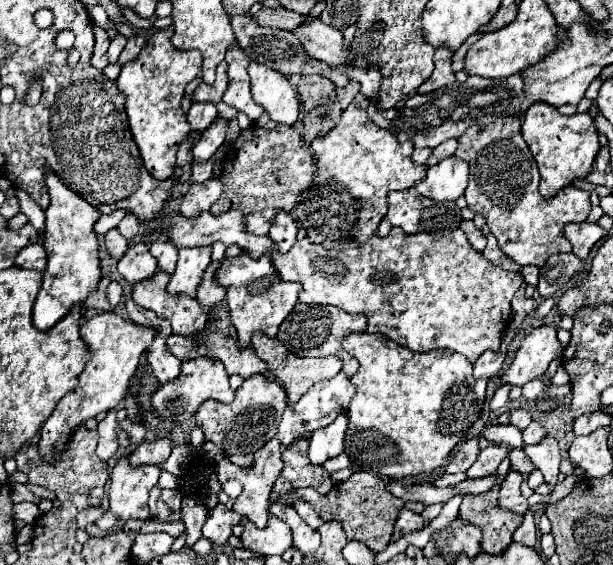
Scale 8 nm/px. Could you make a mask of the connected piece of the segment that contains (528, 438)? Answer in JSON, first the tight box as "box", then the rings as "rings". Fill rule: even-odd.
{"box":[523,420,547,444],"rings":[[[535,420],[523,430],[523,440],[525,440],[525,444],[539,444],[545,436],[547,436],[547,432],[545,432],[543,426],[541,426],[539,422],[535,422]]]}

